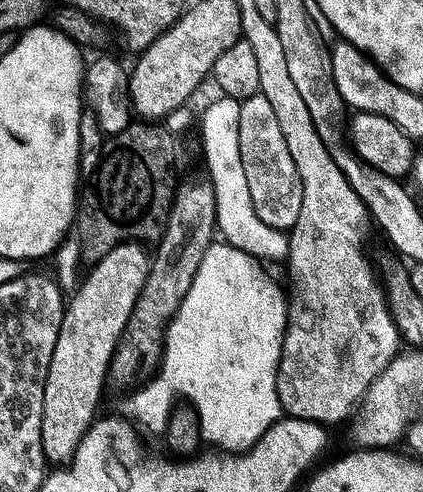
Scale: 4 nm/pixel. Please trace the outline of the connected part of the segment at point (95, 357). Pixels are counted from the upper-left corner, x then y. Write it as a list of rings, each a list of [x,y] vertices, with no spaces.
[[[140,242],[123,244],[102,259],[91,265],[92,273],[83,277],[82,283],[75,289],[76,297],[67,301],[64,310],[62,330],[58,334],[58,346],[54,346],[54,358],[50,362],[50,370],[46,378],[46,398],[42,410],[42,446],[43,459],[52,466],[64,466],[71,461],[77,446],[84,435],[90,431],[98,419],[96,411],[100,408],[100,399],[104,396],[104,387],[110,384],[112,359],[120,347],[120,339],[128,329],[130,318],[134,314],[134,306],[144,293],[148,275],[152,269],[153,257]]]

